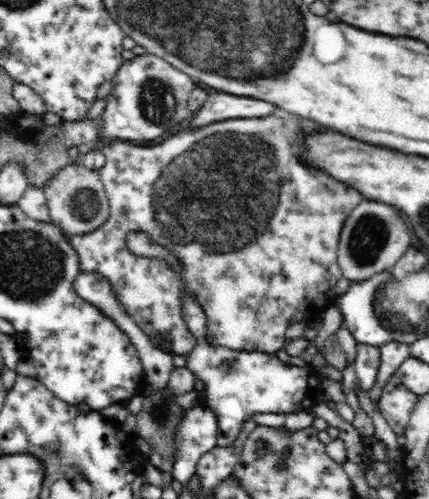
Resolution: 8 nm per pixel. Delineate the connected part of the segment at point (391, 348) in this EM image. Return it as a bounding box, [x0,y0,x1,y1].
[367,341,410,403]

